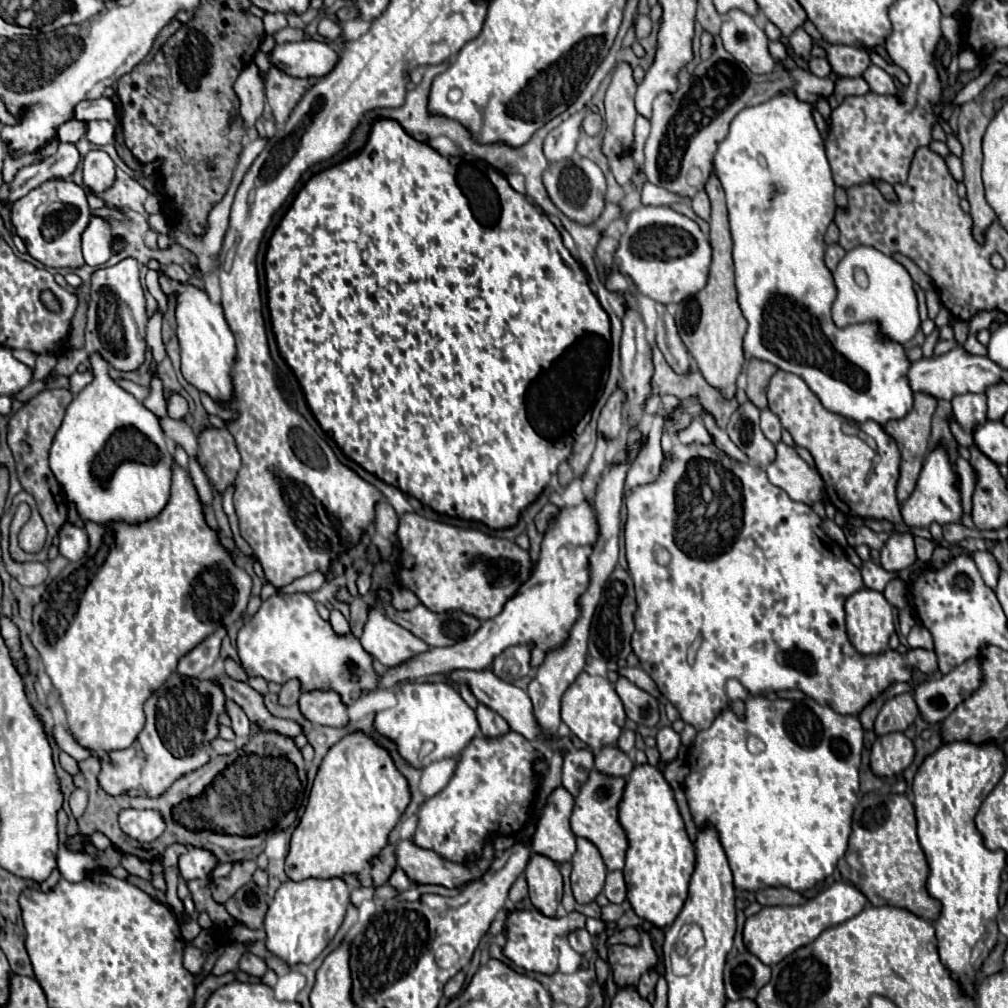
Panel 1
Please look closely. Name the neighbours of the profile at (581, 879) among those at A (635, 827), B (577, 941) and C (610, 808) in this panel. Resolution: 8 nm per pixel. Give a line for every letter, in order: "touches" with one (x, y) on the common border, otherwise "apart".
A: apart
B: apart
C: touches (596, 848)

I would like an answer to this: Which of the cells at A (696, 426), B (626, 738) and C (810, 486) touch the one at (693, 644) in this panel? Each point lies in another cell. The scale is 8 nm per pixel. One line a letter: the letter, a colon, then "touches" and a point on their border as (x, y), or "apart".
A: touches (693, 442)
B: apart
C: touches (785, 491)

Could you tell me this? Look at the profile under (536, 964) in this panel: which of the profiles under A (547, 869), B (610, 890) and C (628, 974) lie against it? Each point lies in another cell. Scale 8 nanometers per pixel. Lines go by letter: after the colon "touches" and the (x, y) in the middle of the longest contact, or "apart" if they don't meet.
A: touches (544, 914)
B: apart
C: apart

